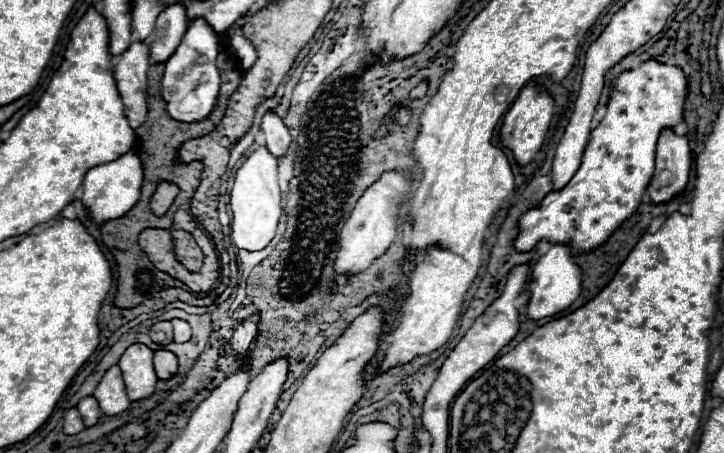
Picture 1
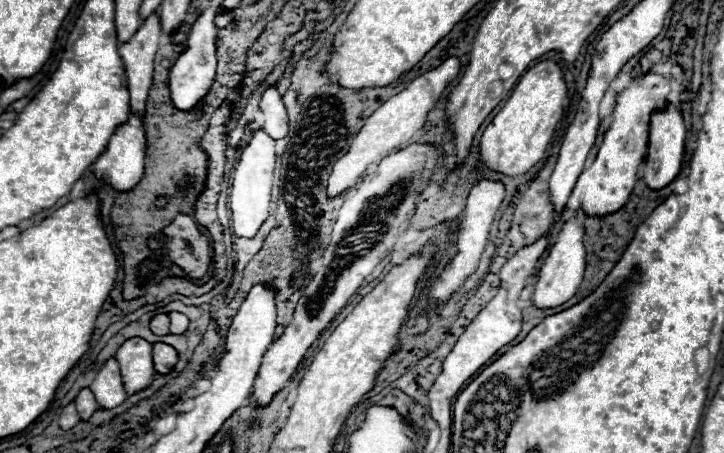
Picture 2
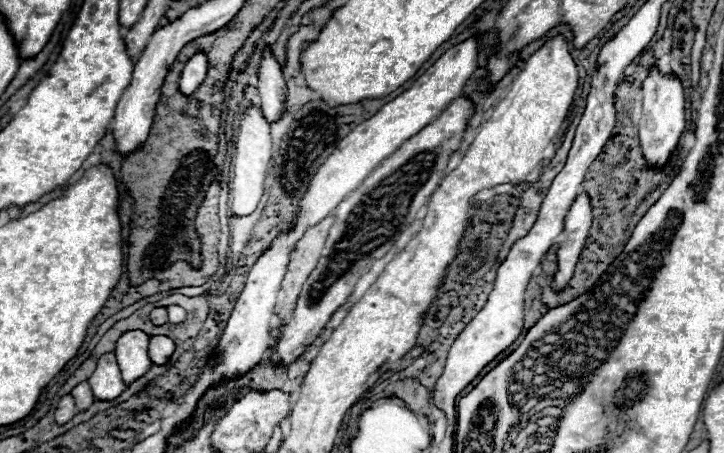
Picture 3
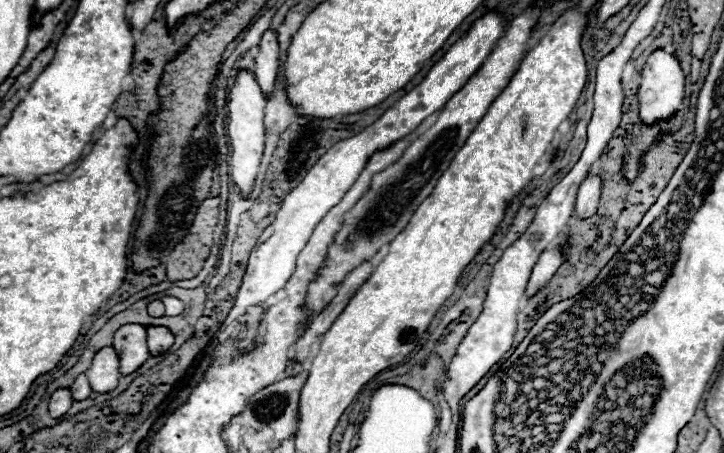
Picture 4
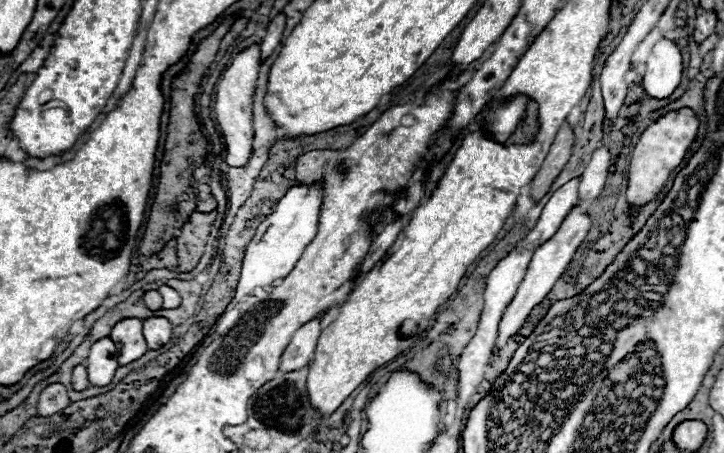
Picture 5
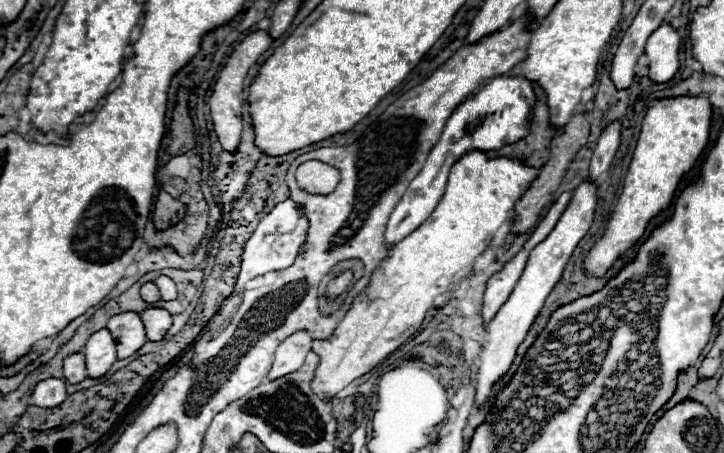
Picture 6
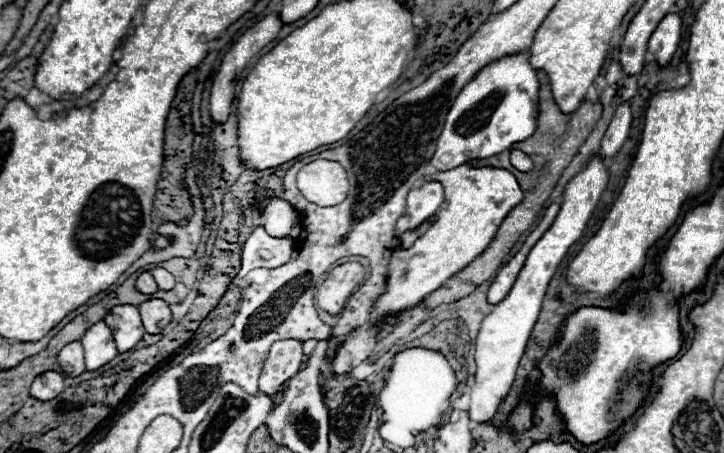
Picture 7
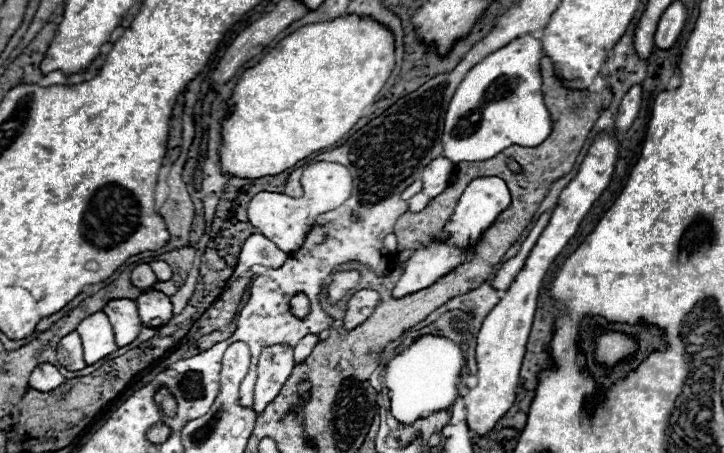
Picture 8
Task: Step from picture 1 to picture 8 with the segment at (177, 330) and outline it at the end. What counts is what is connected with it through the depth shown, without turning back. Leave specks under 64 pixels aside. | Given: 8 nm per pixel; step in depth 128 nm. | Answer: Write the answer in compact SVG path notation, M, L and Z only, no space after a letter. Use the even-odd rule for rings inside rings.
M152 260L150 266L152 266L154 274L158 276L158 280L170 280L170 278L172 278L172 270L170 270L170 266L168 266L166 262L162 262L162 260Z

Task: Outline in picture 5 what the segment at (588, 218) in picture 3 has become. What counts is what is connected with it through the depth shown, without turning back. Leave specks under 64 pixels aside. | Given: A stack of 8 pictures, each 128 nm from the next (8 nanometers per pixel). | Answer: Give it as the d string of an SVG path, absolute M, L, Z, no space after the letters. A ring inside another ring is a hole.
M602 144L594 150L592 160L588 162L588 166L580 178L580 188L578 188L580 202L590 202L600 196L608 170L610 170L610 150L608 150L608 146Z

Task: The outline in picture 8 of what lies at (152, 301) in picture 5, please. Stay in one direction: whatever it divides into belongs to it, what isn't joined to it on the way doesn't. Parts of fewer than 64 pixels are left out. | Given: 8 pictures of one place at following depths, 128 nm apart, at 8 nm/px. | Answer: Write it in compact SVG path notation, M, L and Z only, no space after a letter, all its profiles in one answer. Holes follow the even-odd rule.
M138 264L132 274L130 274L130 280L134 286L138 288L152 288L152 284L156 282L156 274L152 272L152 268L148 264Z

